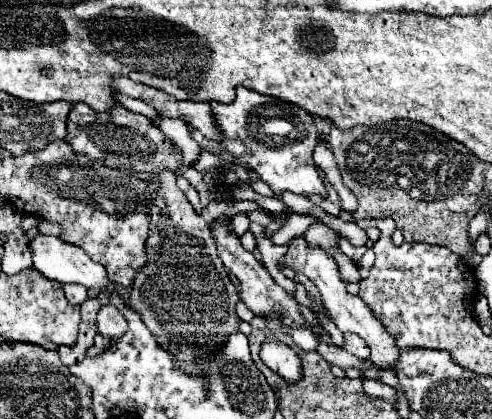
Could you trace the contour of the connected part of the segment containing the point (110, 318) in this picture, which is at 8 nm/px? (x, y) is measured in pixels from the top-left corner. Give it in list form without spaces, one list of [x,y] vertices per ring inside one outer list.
[[[104,305],[98,311],[98,333],[106,335],[110,339],[116,339],[116,337],[124,335],[124,329],[128,329],[126,319],[122,317],[122,313],[116,307]]]

